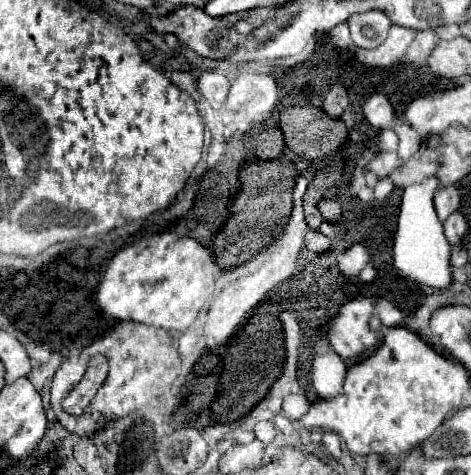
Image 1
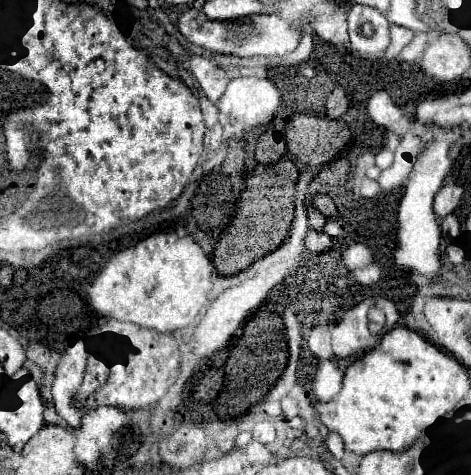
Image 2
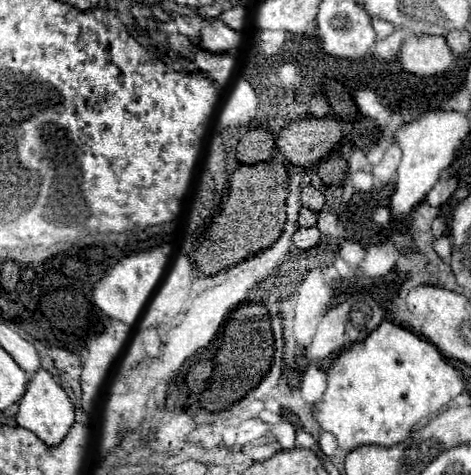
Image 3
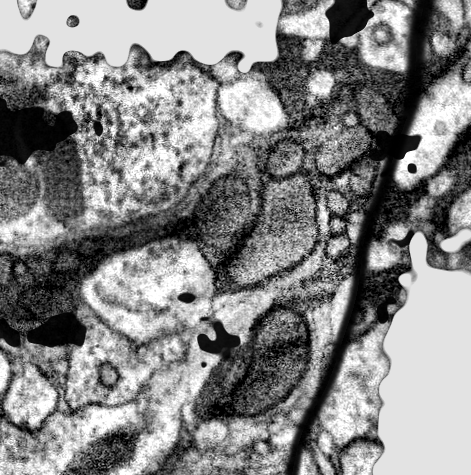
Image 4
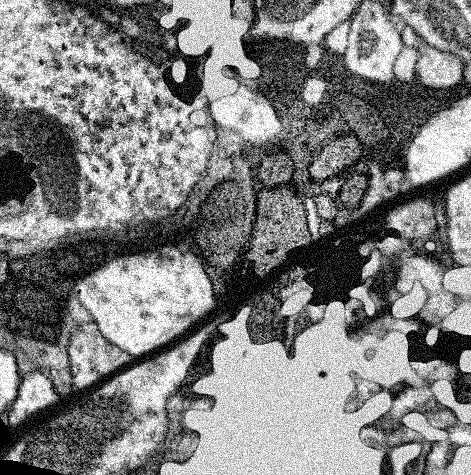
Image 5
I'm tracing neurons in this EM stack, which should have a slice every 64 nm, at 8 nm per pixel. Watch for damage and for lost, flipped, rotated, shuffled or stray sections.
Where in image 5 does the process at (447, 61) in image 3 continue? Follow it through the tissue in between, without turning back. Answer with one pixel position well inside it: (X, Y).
(435, 69)

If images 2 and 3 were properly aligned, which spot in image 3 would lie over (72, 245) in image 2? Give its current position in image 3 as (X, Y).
(81, 247)

